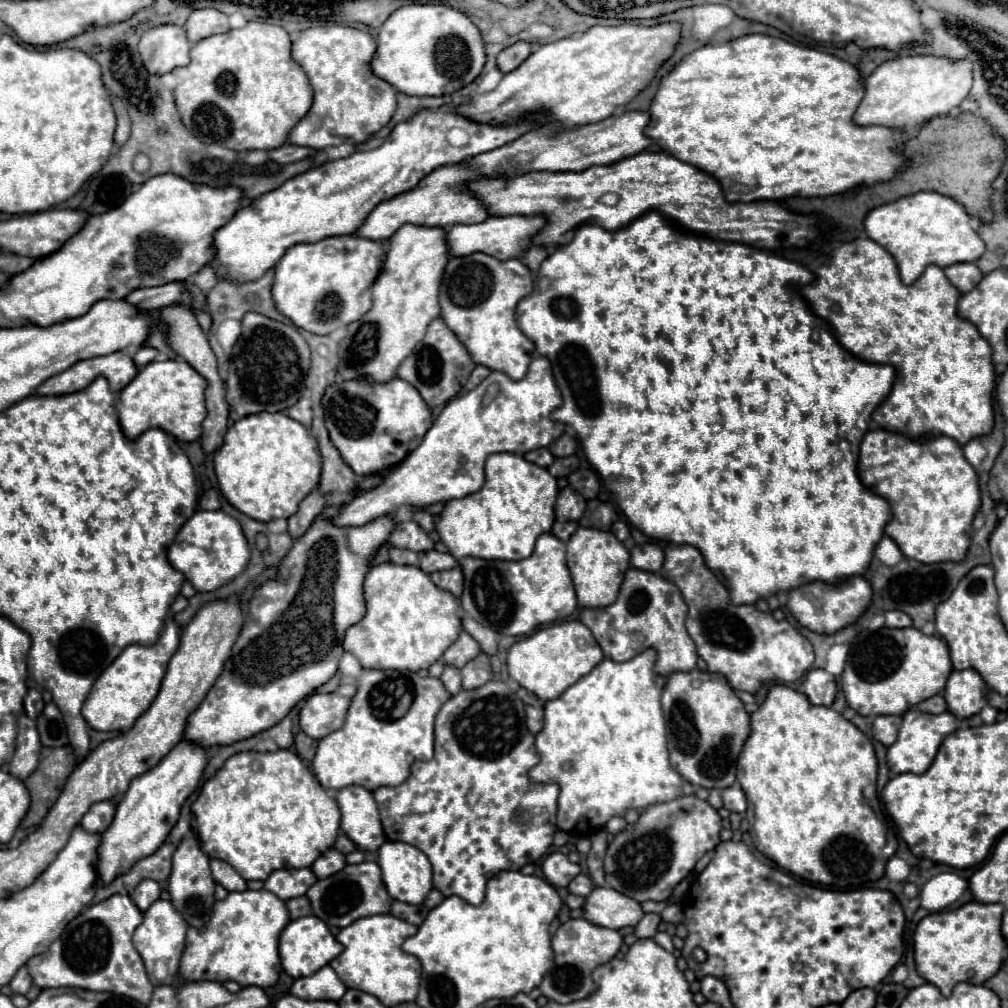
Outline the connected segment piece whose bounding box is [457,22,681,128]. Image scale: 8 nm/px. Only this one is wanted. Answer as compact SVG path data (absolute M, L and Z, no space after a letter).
M665 22L657 26L639 26L639 24L619 24L619 26L593 26L581 36L563 38L551 44L539 46L517 70L503 76L501 84L485 94L473 96L469 102L457 106L457 112L475 122L515 122L521 112L551 112L551 120L559 120L565 128L583 126L591 122L605 120L629 104L641 90L645 90L657 70L673 56L675 48L681 42L681 24Z

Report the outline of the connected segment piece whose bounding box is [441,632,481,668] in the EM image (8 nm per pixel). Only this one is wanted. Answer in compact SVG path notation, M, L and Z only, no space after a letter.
M461 632L461 636L457 638L457 642L451 644L451 646L445 650L441 662L443 662L445 666L461 668L461 666L465 666L465 662L473 660L479 652L481 652L479 644L477 644L467 632Z

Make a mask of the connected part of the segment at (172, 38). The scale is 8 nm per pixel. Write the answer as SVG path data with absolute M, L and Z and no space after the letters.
M165 24L141 36L139 52L149 74L167 74L177 66L189 64L191 42L181 26Z

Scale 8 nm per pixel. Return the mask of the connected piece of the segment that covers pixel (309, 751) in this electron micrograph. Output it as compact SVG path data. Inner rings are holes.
M299 732L299 734L295 736L295 750L297 750L297 754L299 754L303 760L311 760L311 758L315 756L315 750L317 750L317 740L313 740L313 738L309 738L307 734Z

